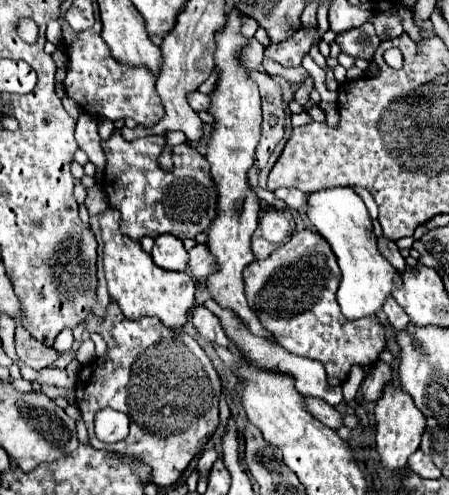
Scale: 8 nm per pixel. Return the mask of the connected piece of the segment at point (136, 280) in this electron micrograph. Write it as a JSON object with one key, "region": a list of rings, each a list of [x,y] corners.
{"region":[[[108,207],[104,213],[100,213],[98,219],[100,219],[100,229],[102,229],[102,241],[104,241],[102,253],[104,253],[104,275],[108,281],[108,293],[120,305],[124,317],[140,319],[144,315],[150,315],[150,317],[158,317],[170,329],[182,329],[186,319],[188,319],[188,313],[194,305],[194,281],[192,281],[192,277],[188,277],[186,273],[174,273],[174,271],[160,269],[152,261],[152,255],[142,251],[140,241],[132,241],[128,235],[120,233],[120,215],[112,207]]]}

